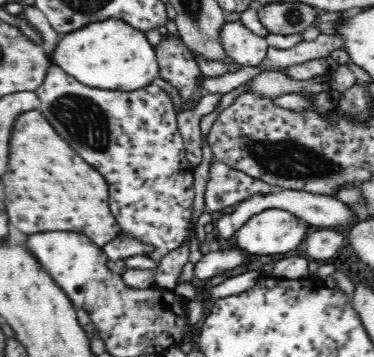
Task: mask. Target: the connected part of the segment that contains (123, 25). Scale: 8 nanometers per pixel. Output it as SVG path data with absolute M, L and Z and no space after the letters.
M108 17L86 24L85 27L61 36L55 46L50 55L52 64L87 87L111 91L135 91L152 84L159 74L155 47L146 37L146 32L132 27L122 19Z

